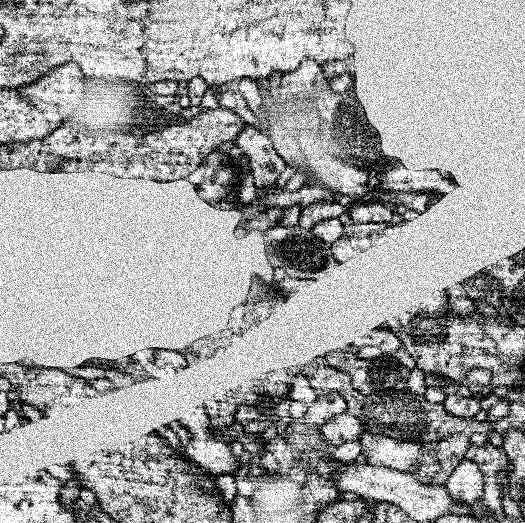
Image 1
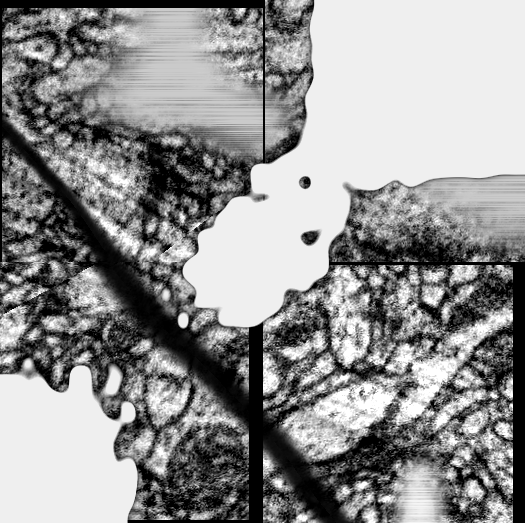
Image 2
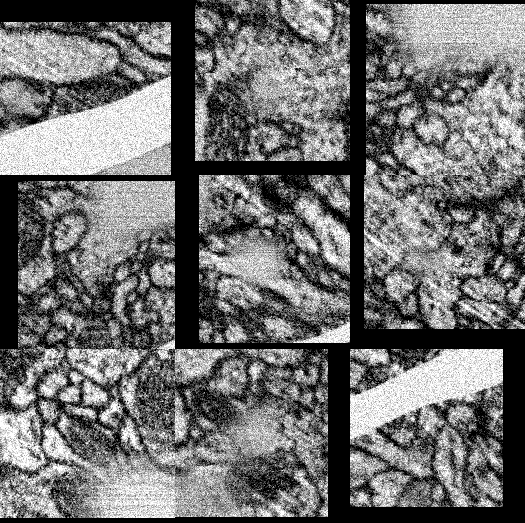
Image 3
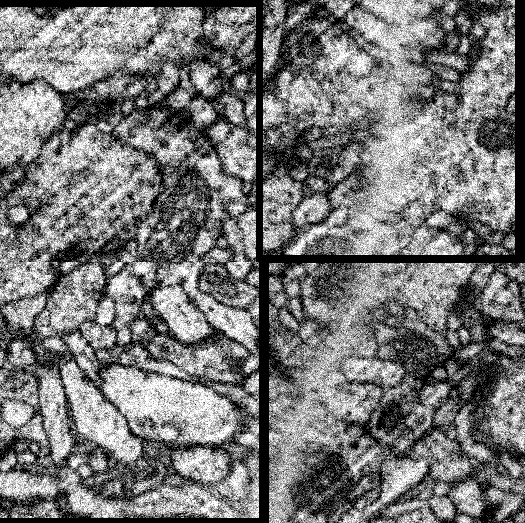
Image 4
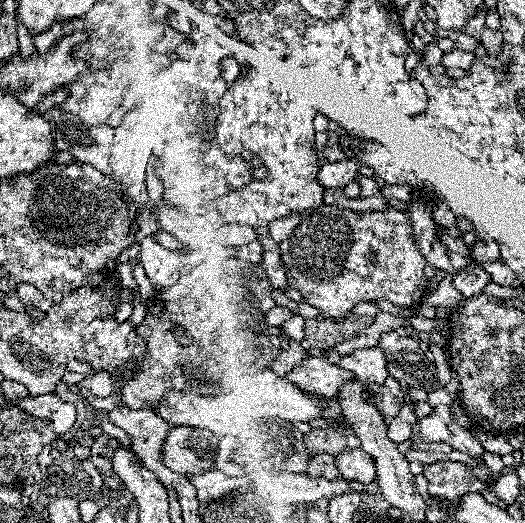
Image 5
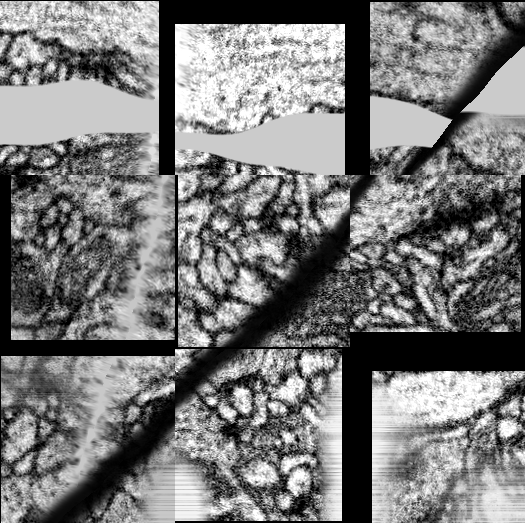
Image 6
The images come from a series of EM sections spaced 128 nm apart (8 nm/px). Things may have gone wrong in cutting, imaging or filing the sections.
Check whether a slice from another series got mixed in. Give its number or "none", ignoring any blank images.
none

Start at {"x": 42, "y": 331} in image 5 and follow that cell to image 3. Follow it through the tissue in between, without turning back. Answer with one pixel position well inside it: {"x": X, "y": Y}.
{"x": 465, "y": 255}

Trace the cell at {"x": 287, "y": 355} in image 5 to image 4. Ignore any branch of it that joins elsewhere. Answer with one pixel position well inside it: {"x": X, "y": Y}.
{"x": 330, "y": 456}

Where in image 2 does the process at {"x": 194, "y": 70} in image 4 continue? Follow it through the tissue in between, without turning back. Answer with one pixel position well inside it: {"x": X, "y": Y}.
{"x": 296, "y": 95}

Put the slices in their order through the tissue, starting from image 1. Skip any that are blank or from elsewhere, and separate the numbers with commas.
1, 6, 2, 4, 3, 5

